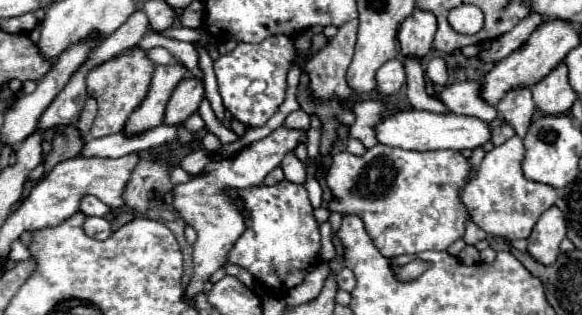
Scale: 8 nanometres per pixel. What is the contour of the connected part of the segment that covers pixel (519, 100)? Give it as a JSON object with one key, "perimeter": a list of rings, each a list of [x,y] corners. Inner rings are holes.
{"perimeter":[[[519,87],[507,91],[507,95],[497,103],[497,115],[511,123],[519,137],[525,137],[531,117],[535,111],[535,103],[531,97],[531,87]]]}

